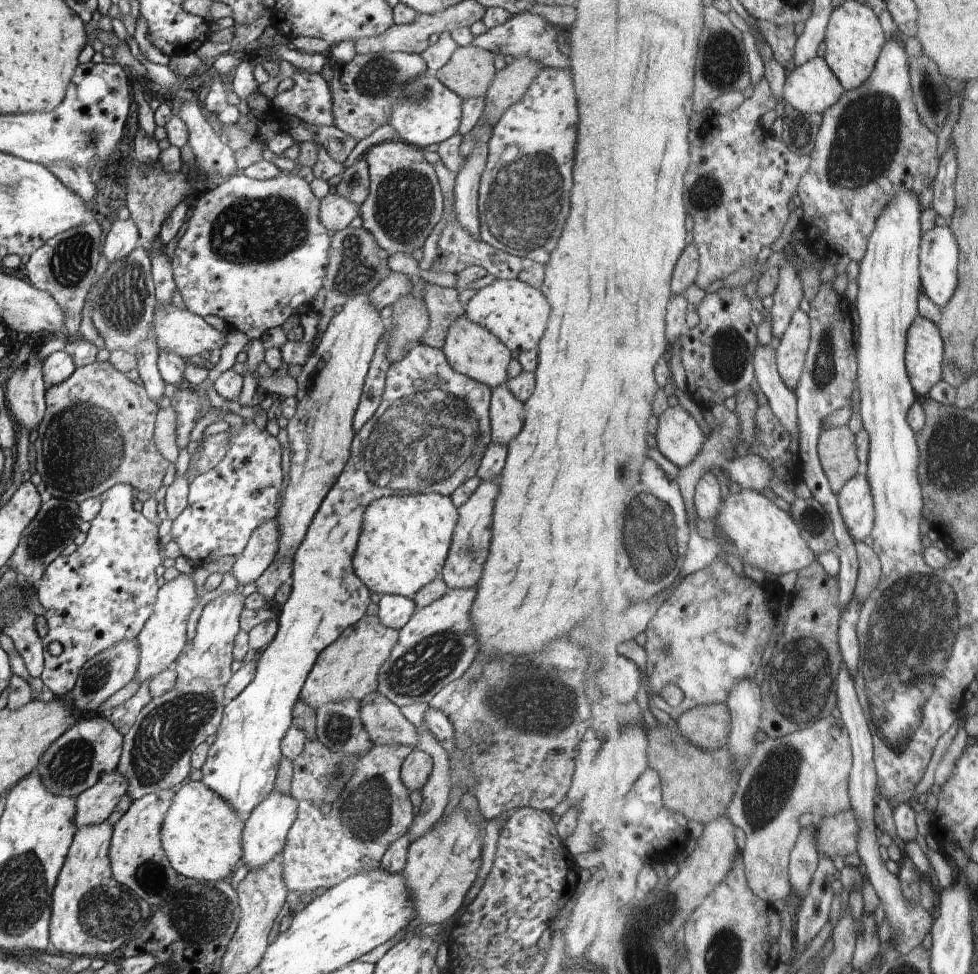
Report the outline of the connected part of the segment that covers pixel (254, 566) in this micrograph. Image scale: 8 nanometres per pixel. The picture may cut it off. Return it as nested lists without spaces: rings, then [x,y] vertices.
[[[278,518],[266,520],[264,524],[252,532],[244,552],[236,557],[232,571],[240,587],[255,582],[262,572],[274,562],[280,542]]]

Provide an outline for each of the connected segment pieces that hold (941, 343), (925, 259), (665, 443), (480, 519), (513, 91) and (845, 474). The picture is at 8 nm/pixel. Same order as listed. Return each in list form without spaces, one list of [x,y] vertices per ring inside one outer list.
[[[920,316],[911,328],[909,340],[909,369],[920,394],[931,394],[944,380],[946,340],[941,325]]]
[[[950,224],[929,230],[925,233],[924,241],[921,257],[925,293],[946,308],[950,306],[950,302],[958,294],[958,288],[961,287],[961,241]]]
[[[684,406],[669,407],[660,416],[658,448],[678,466],[692,464],[708,441],[704,426]]]
[[[499,479],[481,481],[476,492],[460,508],[457,508],[458,524],[454,528],[450,552],[446,556],[446,562],[440,574],[448,589],[475,588],[482,578],[482,564],[486,560],[488,546],[492,542],[494,505],[498,492],[500,492]]]
[[[513,58],[504,70],[498,70],[484,96],[484,120],[497,123],[502,114],[524,96],[528,82],[534,80],[540,66],[540,62],[530,58]]]
[[[848,425],[833,427],[821,438],[821,456],[833,489],[840,494],[846,484],[865,472],[859,456],[858,436]]]

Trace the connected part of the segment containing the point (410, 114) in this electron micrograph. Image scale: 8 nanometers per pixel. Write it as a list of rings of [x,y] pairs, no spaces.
[[[432,72],[420,74],[414,80],[410,80],[404,86],[404,92],[406,92],[406,99],[394,108],[393,115],[390,116],[389,124],[396,130],[395,138],[423,150],[430,144],[448,140],[458,132],[464,99],[446,88]]]

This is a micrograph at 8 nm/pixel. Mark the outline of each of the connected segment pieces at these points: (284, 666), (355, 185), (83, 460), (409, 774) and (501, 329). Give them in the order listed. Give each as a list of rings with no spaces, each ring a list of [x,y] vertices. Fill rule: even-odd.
[[[425,343],[413,347],[401,361],[391,363],[385,389],[378,410],[368,419],[360,432],[353,436],[350,456],[338,480],[318,507],[312,522],[292,556],[291,592],[276,618],[278,630],[274,640],[257,661],[252,682],[224,707],[216,740],[202,765],[202,782],[222,796],[245,820],[275,790],[275,780],[283,754],[281,742],[293,725],[294,704],[318,655],[330,646],[348,626],[366,615],[370,604],[368,587],[354,574],[352,556],[362,530],[362,516],[366,506],[382,496],[398,494],[432,494],[449,496],[470,478],[477,476],[479,464],[491,442],[491,388],[457,373],[450,366],[443,349]]]
[[[356,160],[342,172],[342,179],[336,186],[336,192],[354,202],[356,206],[362,206],[366,202],[369,186],[368,163],[365,160]]]
[[[109,360],[104,362],[94,361],[88,365],[78,367],[70,378],[66,378],[66,380],[63,380],[60,384],[54,384],[54,386],[47,387],[45,390],[45,403],[46,412],[43,416],[43,422],[37,428],[38,438],[40,438],[40,444],[42,444],[42,452],[38,450],[36,462],[38,462],[38,474],[42,476],[41,480],[44,484],[44,489],[53,497],[62,500],[76,500],[76,502],[81,503],[87,498],[104,494],[106,490],[112,488],[115,484],[130,484],[136,491],[144,490],[144,492],[148,492],[150,495],[155,495],[156,492],[158,492],[158,489],[163,486],[162,479],[164,478],[170,463],[162,456],[162,454],[160,454],[160,452],[158,452],[158,448],[156,448],[156,444],[154,444],[153,432],[159,411],[158,406],[149,396],[148,392],[146,392],[145,386],[140,386],[136,384],[135,381],[127,378],[123,372],[116,370]],[[116,428],[120,429],[119,432],[121,433],[122,440],[114,440],[114,438],[118,438],[118,436],[114,436],[116,431],[118,432]]]
[[[412,748],[403,760],[401,779],[410,791],[420,790],[434,768],[432,755],[418,748]]]
[[[518,278],[496,279],[490,285],[477,290],[465,308],[468,320],[480,324],[502,341],[512,352],[534,350],[546,330],[550,306],[546,298],[530,284]]]

